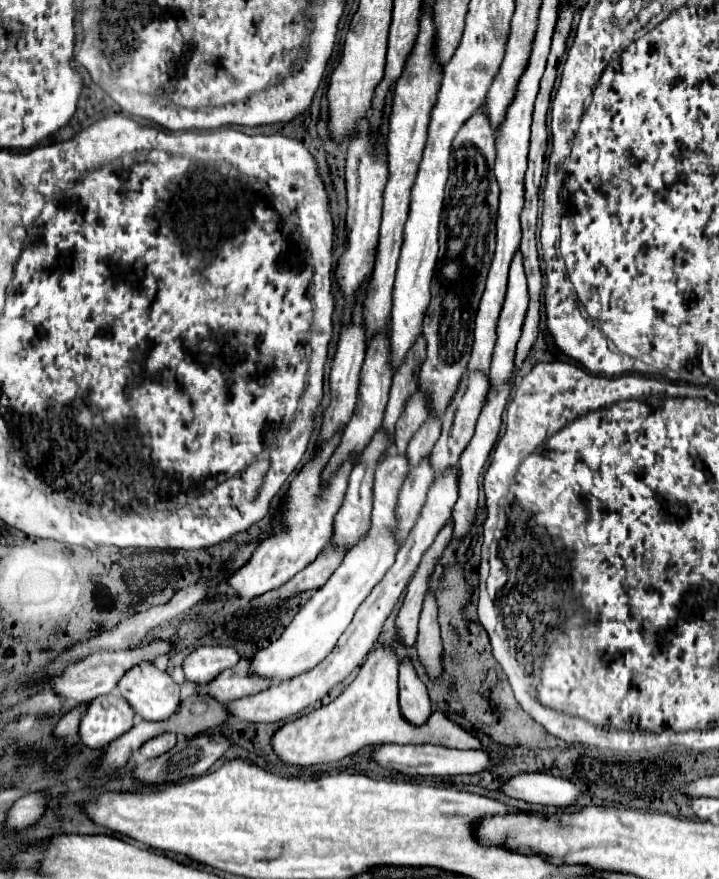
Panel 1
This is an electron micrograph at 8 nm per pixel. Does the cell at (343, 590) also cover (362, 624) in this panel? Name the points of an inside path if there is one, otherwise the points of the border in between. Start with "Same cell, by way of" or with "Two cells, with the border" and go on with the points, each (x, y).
Two cells, with the border (322, 661), (332, 651), (344, 630), (352, 623), (358, 608), (364, 603), (364, 600), (367, 600), (370, 592), (379, 583)

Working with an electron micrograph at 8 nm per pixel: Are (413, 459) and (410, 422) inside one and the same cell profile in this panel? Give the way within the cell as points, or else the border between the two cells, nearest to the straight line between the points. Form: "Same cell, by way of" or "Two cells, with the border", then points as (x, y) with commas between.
Two cells, with the border (405, 455), (408, 446), (412, 441), (412, 438), (416, 435), (416, 432), (422, 427), (422, 424), (424, 424), (424, 422), (429, 418), (429, 415)

